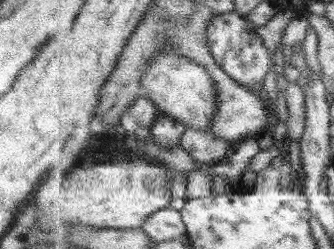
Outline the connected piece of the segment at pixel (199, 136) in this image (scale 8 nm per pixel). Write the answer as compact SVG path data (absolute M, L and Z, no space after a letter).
M187 128L181 137L181 146L200 166L217 162L235 150L236 143L217 138L212 132Z

